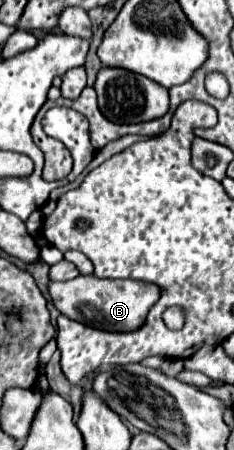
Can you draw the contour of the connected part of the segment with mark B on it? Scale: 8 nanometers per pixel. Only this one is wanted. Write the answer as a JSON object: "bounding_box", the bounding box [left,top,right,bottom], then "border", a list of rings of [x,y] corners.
{"bounding_box":[50,274,160,332],"border":[[[94,274],[78,276],[68,281],[50,283],[50,296],[56,308],[86,326],[102,328],[108,332],[132,332],[138,330],[148,316],[148,310],[158,302],[160,288],[156,284],[138,282],[138,280],[102,280]]]}

